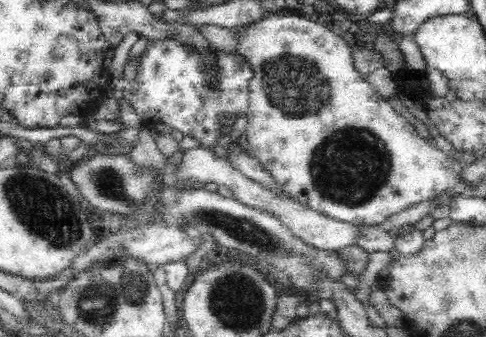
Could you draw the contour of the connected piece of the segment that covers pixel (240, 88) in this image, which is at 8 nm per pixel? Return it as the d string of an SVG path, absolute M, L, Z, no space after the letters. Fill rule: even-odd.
M173 38L152 40L134 64L134 70L133 78L120 84L123 98L133 114L139 116L146 126L165 124L172 130L179 130L185 138L193 138L201 149L209 151L217 148L219 140L228 133L227 128L230 130L235 120L246 113L250 83L255 76L253 67L238 50L225 52L219 48L216 50L213 44L207 43L204 48Z

